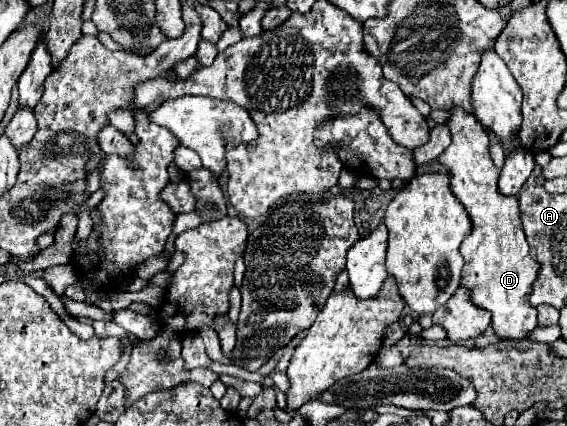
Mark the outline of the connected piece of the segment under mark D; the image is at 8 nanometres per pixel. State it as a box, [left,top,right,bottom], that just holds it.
[440,107,538,339]

